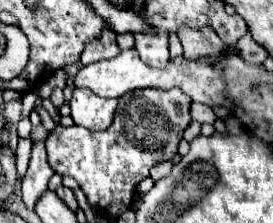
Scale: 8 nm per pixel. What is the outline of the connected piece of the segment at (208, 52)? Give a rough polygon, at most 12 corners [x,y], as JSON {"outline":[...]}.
{"outline":[[181,26],[189,58],[221,56],[225,44],[211,26]]}

